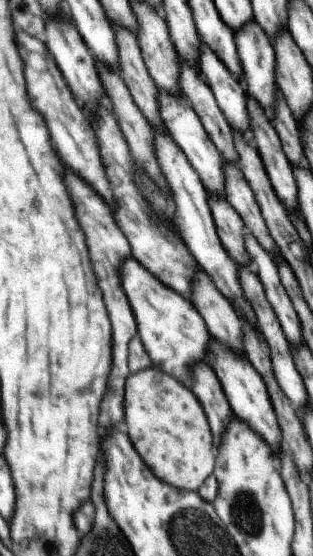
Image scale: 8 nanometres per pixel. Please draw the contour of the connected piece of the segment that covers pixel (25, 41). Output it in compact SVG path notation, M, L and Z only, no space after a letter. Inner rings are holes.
M16 33L20 37L20 53L24 53L24 61L28 61L28 93L32 93L32 105L44 113L48 121L48 129L52 129L52 139L56 141L56 149L60 149L60 157L82 175L92 187L110 204L115 204L113 189L107 176L106 165L100 153L99 141L91 121L84 115L78 99L71 86L66 83L62 71L56 61L48 55L48 45L44 38L32 37L28 33Z

